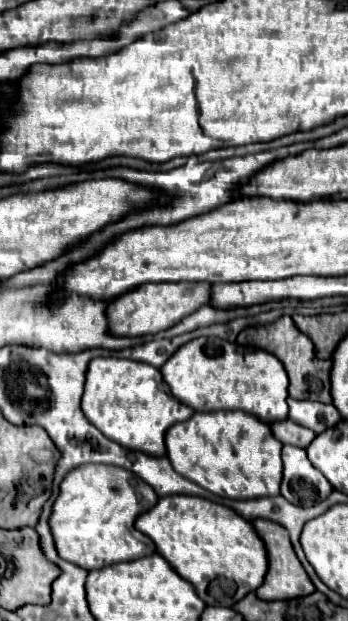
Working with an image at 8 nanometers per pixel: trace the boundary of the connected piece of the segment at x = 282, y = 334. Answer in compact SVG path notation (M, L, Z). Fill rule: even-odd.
M282 316L280 320L276 320L274 324L268 326L256 326L256 328L246 328L244 332L240 332L238 342L240 344L250 344L256 348L262 348L270 354L274 354L286 368L288 378L290 378L290 398L294 400L312 400L323 403L331 403L330 398L330 370L332 367L332 360L321 360L314 356L314 344L310 342L310 338L306 334L302 334L290 316ZM318 386L320 388L318 388ZM326 388L326 390L325 390Z

